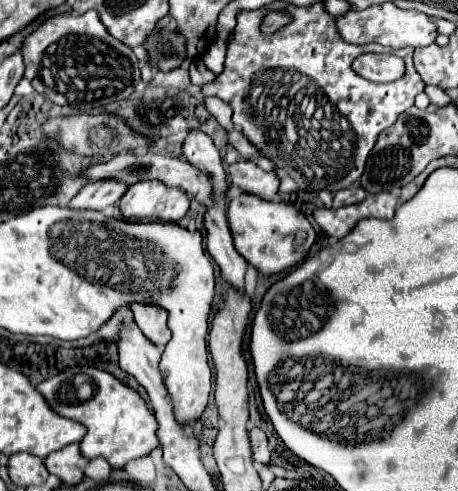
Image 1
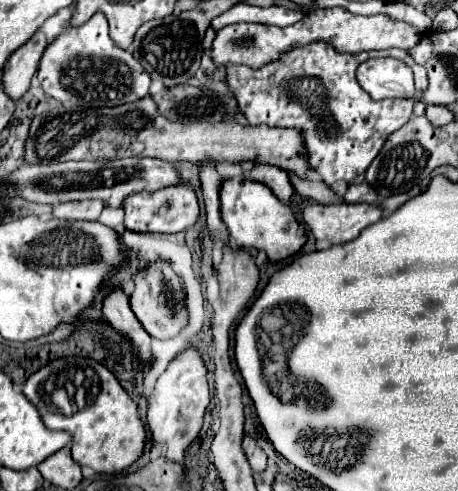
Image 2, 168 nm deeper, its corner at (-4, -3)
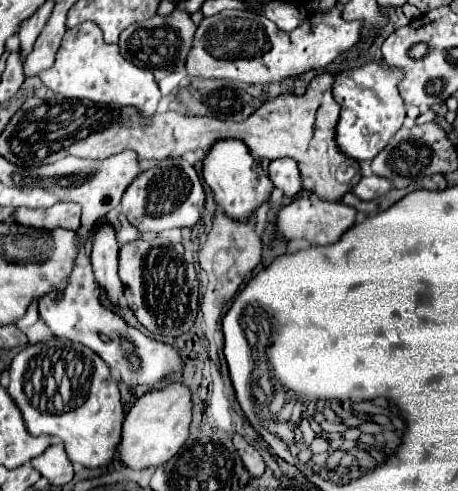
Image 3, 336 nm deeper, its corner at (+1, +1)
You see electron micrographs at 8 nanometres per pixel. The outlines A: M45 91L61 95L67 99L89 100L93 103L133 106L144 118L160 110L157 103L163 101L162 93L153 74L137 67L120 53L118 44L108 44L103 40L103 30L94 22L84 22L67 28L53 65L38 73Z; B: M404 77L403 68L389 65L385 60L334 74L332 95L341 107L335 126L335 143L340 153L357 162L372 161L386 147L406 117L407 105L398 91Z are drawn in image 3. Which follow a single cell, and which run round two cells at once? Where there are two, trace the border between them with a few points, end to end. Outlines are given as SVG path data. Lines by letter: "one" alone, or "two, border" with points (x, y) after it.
A: one
B: one

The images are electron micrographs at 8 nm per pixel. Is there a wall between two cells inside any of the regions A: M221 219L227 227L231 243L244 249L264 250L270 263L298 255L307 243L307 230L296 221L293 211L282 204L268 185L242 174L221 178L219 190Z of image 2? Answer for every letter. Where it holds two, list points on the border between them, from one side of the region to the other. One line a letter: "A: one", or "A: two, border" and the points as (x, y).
A: one

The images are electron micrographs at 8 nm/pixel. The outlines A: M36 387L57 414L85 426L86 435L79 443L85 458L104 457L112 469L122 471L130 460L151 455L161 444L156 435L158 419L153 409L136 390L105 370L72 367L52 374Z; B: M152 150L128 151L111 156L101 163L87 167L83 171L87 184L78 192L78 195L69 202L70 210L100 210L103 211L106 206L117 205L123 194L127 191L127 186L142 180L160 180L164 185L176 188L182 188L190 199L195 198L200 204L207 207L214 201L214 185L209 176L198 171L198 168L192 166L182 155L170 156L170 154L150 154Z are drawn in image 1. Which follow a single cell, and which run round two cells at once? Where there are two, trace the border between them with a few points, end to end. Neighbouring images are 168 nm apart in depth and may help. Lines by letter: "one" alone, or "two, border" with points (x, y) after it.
A: one
B: two, border (87, 183), (110, 177), (119, 179), (127, 185)

